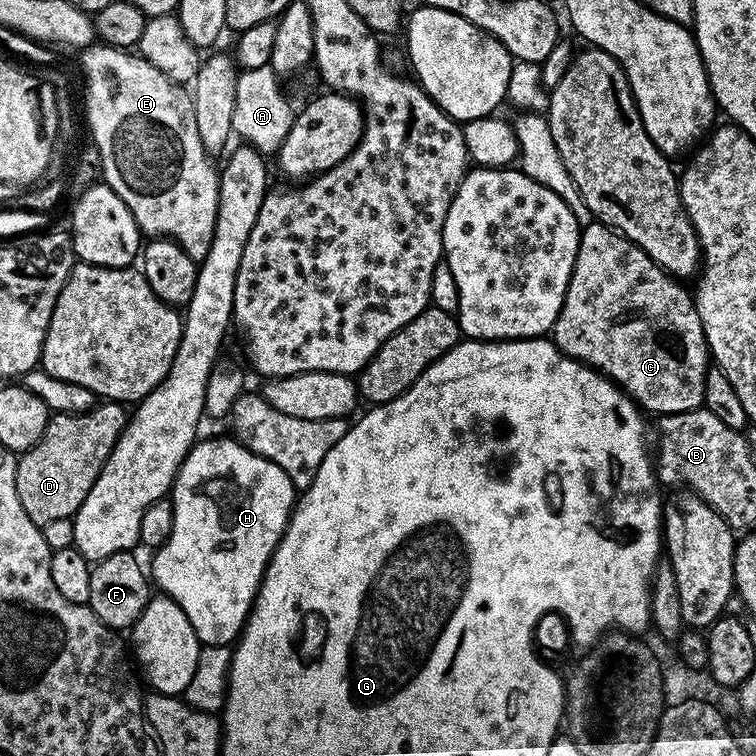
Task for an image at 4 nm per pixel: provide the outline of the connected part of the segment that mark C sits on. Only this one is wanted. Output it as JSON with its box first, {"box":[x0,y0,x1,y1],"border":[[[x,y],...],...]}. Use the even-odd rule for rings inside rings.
{"box":[550,222,710,416],"border":[[[593,222],[580,233],[580,249],[576,255],[576,265],[572,271],[570,286],[566,290],[566,298],[562,302],[562,310],[550,333],[551,339],[560,351],[565,352],[570,358],[579,360],[580,363],[595,368],[603,376],[607,376],[617,388],[627,392],[645,413],[656,412],[655,414],[660,416],[669,416],[686,410],[694,410],[704,403],[704,383],[707,381],[710,369],[710,353],[708,340],[704,336],[704,327],[698,318],[698,310],[693,297],[689,289],[687,292],[680,284],[683,283],[677,282],[664,269],[659,268],[640,247],[620,235],[615,228],[607,228],[604,224]]]}

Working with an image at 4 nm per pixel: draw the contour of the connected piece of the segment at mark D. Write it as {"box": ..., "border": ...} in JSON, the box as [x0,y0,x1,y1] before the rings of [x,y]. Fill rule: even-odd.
{"box":[17,402,129,524],"border":[[[100,402],[88,412],[57,412],[49,415],[42,438],[17,459],[18,499],[35,524],[72,520],[86,502],[90,486],[98,478],[110,450],[128,424],[129,409],[120,402]]]}

